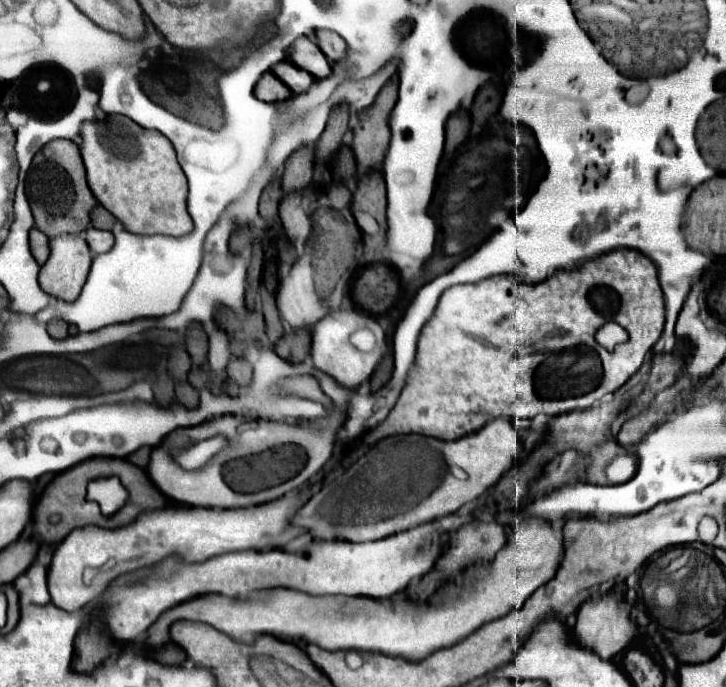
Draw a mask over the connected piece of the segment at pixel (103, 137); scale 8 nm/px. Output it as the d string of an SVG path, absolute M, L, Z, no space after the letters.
M109 115L103 121L83 123L81 139L81 155L93 195L129 233L183 237L193 231L193 219L187 213L187 179L165 135L143 129L129 117Z

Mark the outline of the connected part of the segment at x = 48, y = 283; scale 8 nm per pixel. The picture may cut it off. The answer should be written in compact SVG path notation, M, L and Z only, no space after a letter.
M59 235L51 239L51 255L41 267L41 289L57 299L75 301L91 269L91 249L81 235Z

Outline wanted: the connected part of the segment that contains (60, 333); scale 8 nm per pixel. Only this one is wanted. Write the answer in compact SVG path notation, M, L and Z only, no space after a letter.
M53 320L47 326L49 335L55 339L63 339L68 336L69 324L61 320Z

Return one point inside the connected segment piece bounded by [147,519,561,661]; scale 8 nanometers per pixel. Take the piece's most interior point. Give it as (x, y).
(399, 627)

